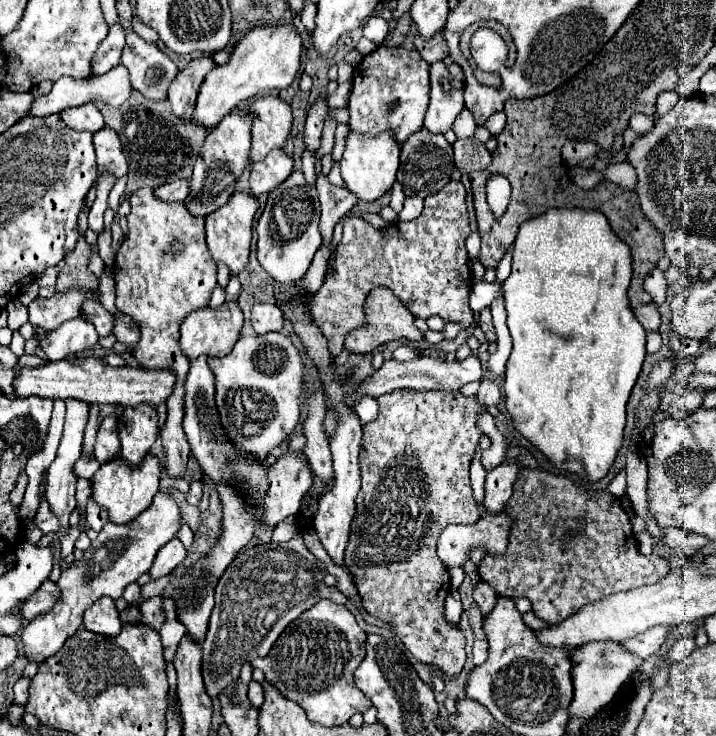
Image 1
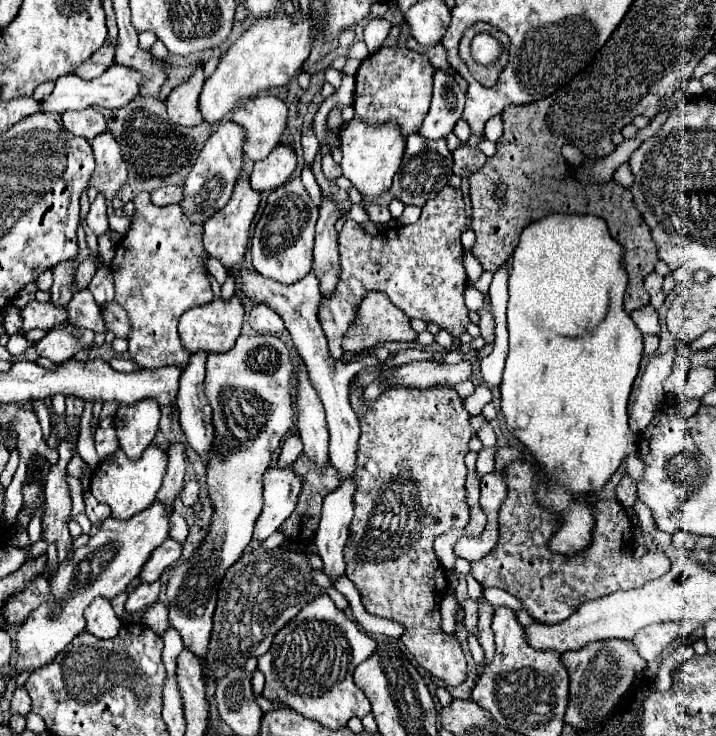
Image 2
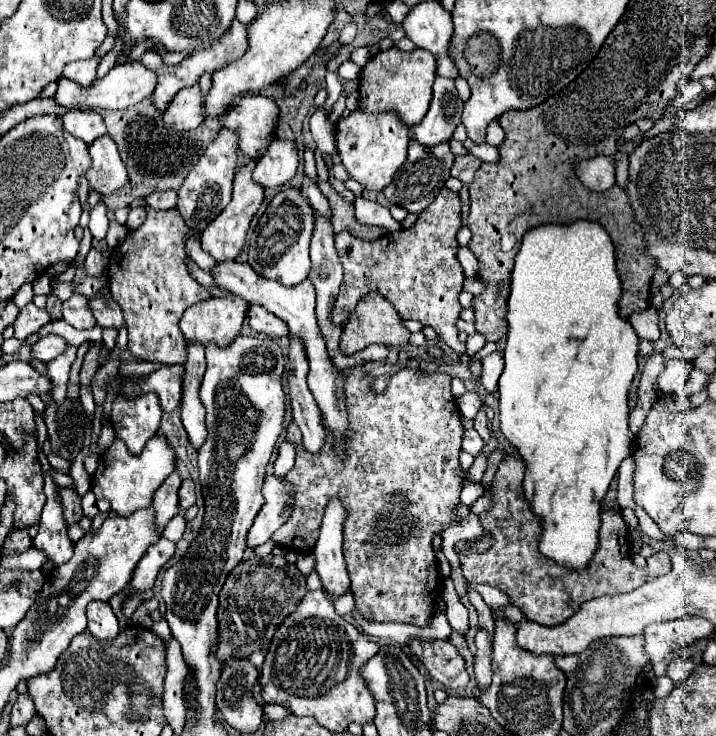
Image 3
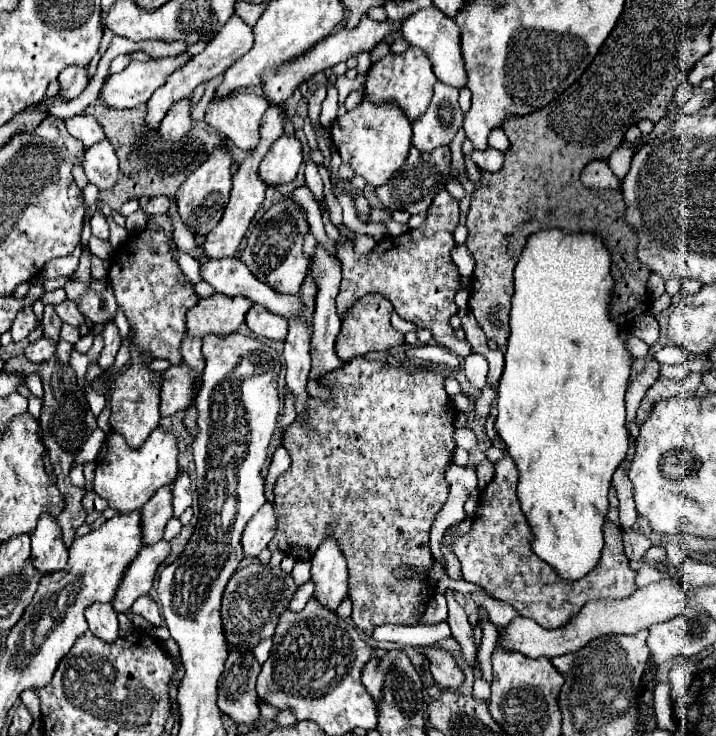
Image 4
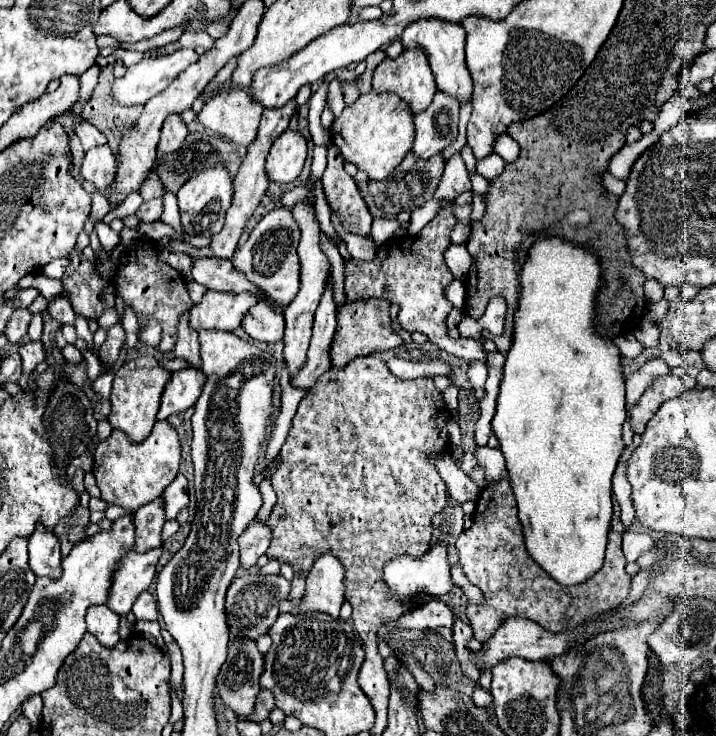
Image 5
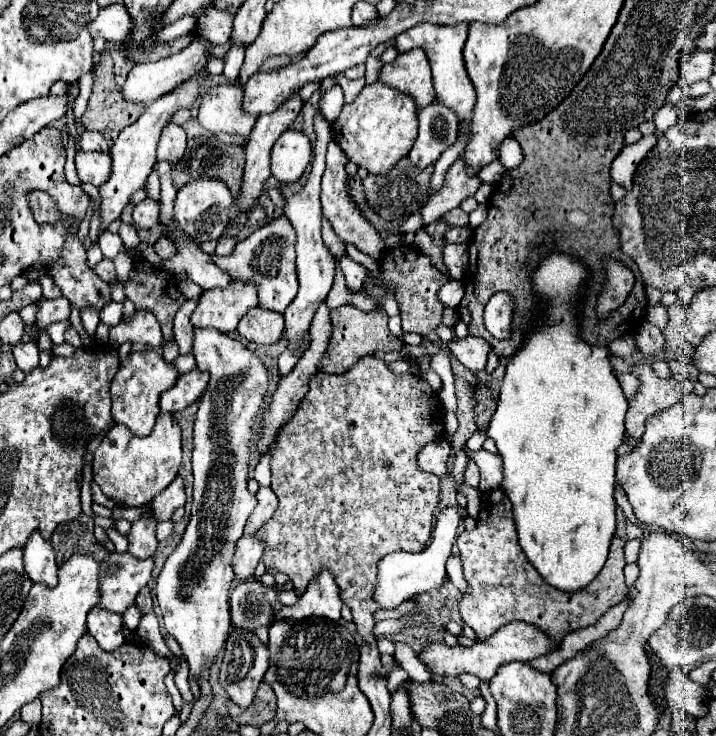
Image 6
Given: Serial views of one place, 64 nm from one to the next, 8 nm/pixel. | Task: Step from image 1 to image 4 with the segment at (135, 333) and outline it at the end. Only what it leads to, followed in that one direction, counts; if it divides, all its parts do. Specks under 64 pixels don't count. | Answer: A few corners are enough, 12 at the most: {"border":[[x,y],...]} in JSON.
{"border":[[108,280],[78,298],[94,324],[114,322],[118,304]]}

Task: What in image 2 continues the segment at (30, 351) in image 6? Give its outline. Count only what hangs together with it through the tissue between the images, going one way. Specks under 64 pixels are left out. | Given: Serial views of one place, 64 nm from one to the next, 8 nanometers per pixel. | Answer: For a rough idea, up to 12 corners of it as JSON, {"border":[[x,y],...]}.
{"border":[[66,324],[38,344],[40,356],[64,362],[90,348],[94,332]]}

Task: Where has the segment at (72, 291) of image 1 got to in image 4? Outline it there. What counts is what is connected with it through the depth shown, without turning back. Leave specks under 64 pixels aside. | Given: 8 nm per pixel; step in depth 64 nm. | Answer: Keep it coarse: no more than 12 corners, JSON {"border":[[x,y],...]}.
{"border":[[32,306],[16,314],[10,328],[14,342],[24,340],[36,326]]}

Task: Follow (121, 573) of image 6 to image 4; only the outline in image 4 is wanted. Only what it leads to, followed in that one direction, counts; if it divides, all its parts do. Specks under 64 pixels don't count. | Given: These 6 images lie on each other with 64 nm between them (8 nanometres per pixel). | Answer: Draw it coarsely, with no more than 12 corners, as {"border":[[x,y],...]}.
{"border":[[166,540],[144,546],[112,600],[126,612],[150,592],[168,554]]}

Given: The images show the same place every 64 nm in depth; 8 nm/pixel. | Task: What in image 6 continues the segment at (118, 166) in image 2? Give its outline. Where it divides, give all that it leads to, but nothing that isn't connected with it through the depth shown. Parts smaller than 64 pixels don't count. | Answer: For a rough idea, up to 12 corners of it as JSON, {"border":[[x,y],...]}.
{"border":[[76,152],[82,182],[100,188],[112,172],[110,152]]}

